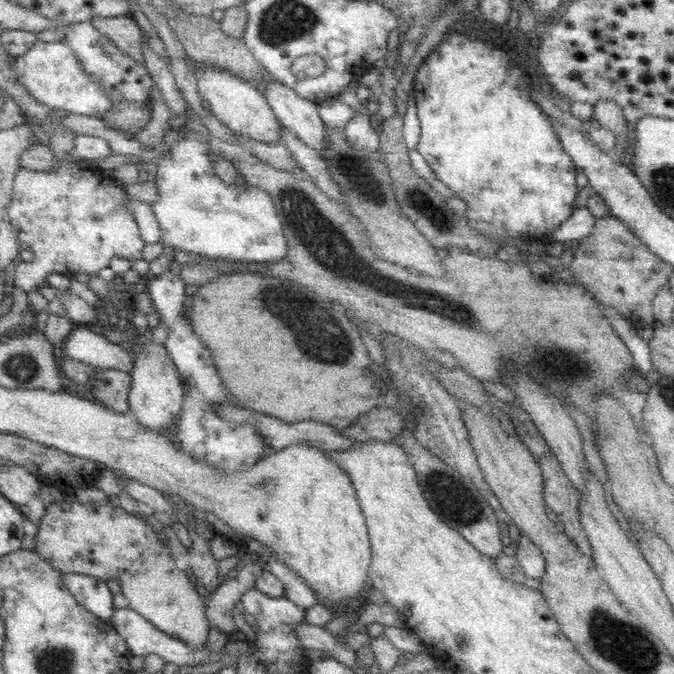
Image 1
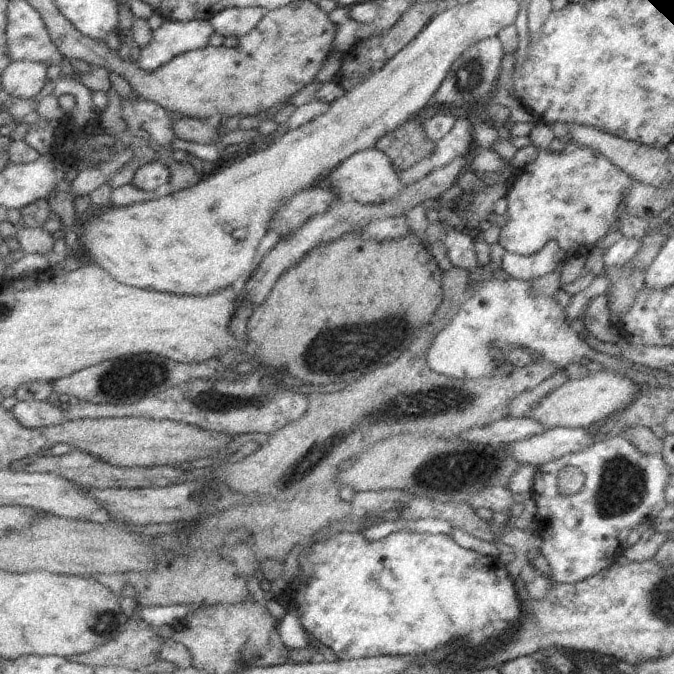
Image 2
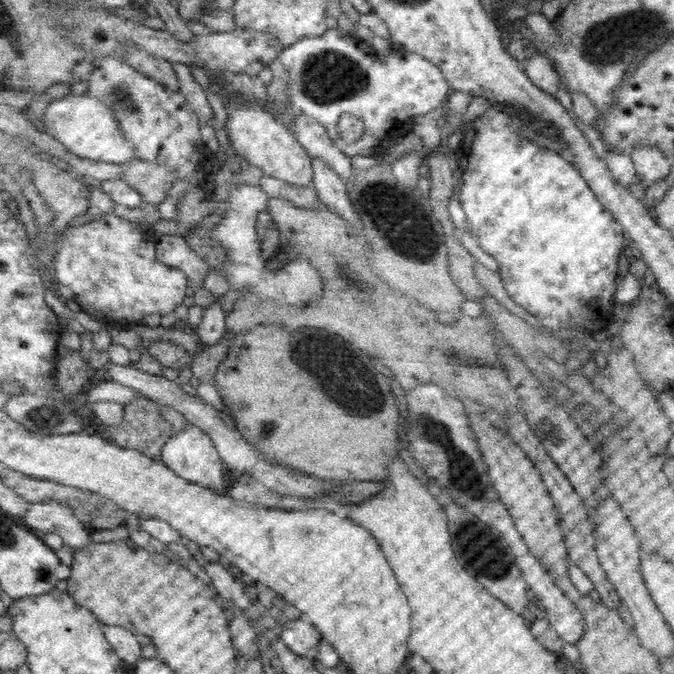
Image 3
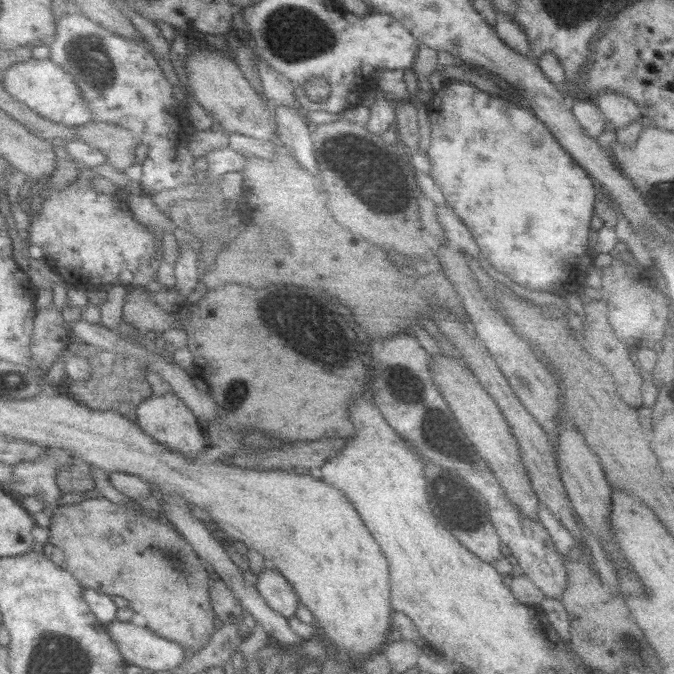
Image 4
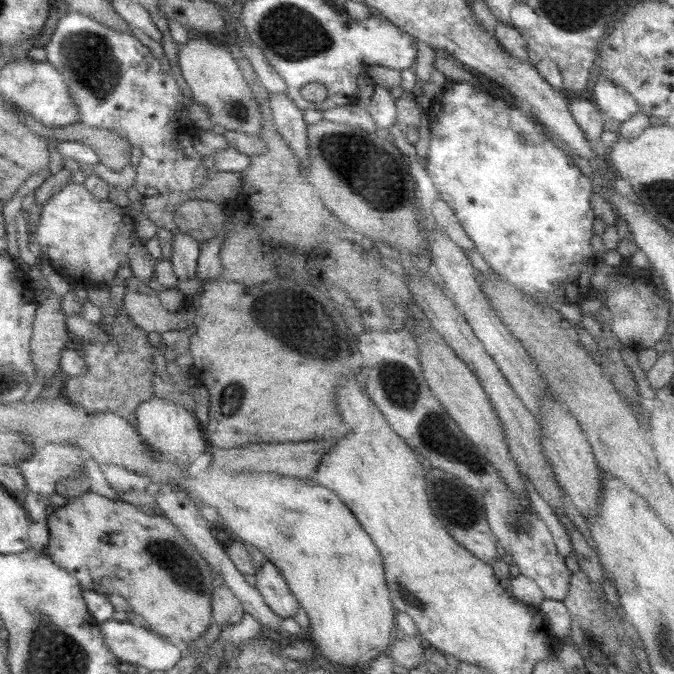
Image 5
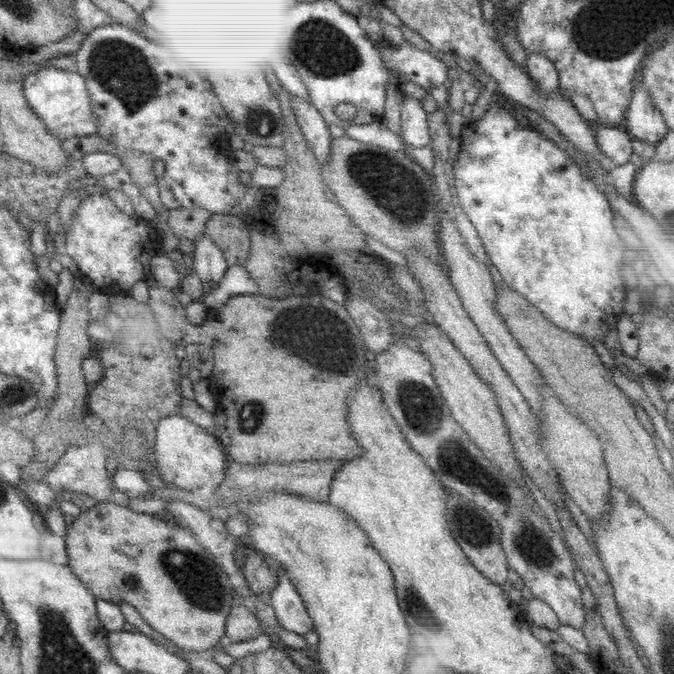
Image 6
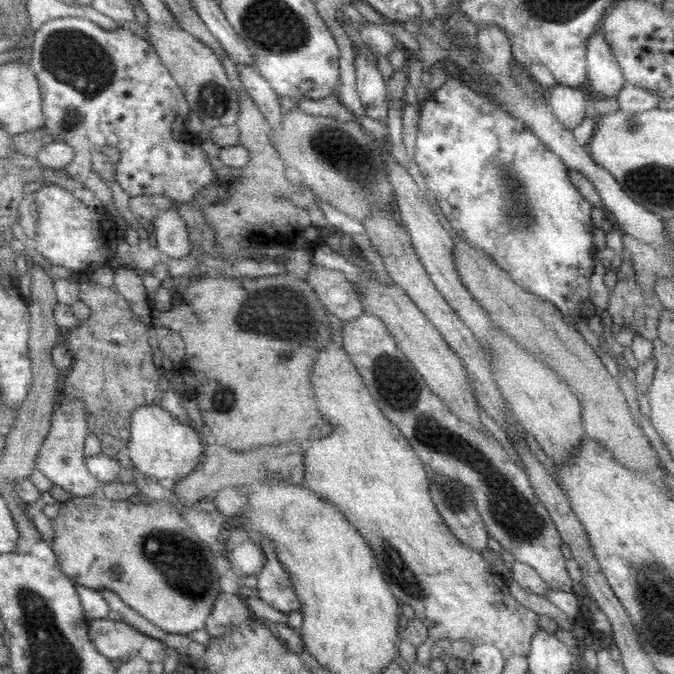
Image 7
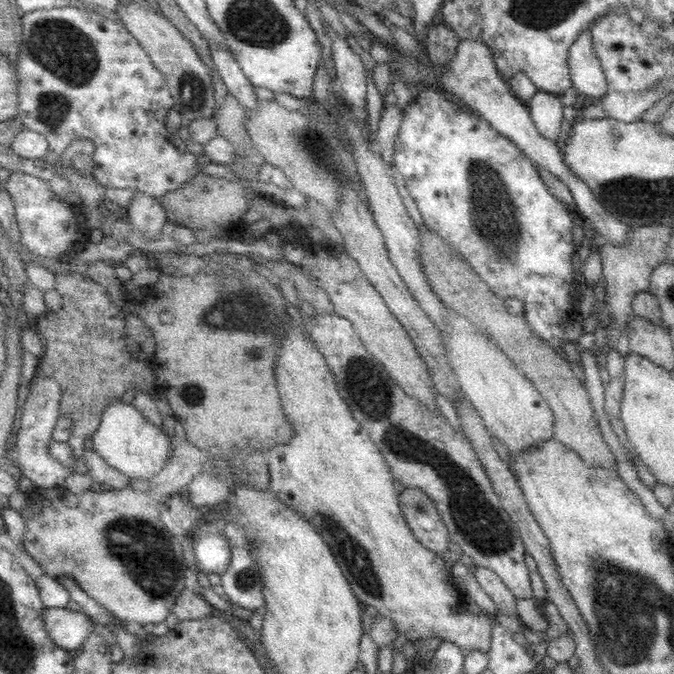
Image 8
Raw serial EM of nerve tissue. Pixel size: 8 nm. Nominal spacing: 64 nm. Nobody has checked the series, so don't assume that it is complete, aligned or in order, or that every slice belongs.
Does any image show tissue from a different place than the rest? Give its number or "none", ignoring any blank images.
none

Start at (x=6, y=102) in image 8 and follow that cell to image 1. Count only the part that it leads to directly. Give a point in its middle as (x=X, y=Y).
(x=53, y=72)

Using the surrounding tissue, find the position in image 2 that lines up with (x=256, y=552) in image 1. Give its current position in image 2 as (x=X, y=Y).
(x=185, y=184)

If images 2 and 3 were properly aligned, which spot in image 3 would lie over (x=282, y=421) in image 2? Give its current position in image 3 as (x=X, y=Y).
(x=447, y=403)

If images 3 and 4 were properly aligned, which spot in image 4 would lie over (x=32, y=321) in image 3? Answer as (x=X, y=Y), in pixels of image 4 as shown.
(x=5, y=284)

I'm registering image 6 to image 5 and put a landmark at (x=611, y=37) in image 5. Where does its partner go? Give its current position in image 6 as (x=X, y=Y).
(x=644, y=65)

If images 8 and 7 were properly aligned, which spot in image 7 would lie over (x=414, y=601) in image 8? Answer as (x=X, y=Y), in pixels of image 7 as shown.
(x=450, y=598)

